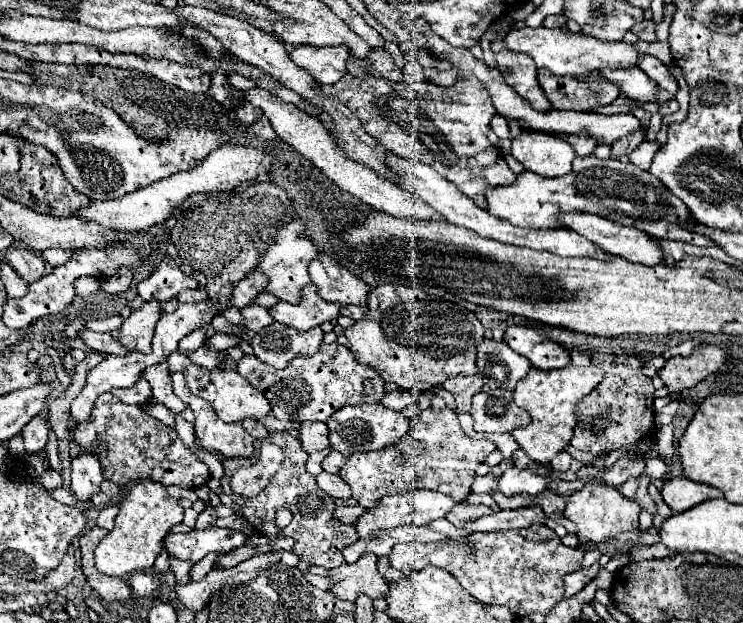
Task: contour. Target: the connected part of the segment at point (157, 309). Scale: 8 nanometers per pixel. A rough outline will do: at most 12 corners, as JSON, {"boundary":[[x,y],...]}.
{"boundary":[[161,306],[135,310],[113,338],[129,352],[151,352]]}

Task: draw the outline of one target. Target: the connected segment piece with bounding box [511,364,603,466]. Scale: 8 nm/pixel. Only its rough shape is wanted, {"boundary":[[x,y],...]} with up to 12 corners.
{"boundary":[[531,368],[513,400],[531,416],[511,432],[547,466],[565,450],[577,402],[603,370]]}

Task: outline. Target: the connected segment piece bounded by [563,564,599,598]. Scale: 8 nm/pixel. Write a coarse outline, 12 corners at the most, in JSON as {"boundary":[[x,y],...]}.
{"boundary":[[599,564],[563,578],[565,598],[575,596],[595,578]]}

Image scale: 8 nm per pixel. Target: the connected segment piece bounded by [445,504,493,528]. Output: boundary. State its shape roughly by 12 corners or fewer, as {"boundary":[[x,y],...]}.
{"boundary":[[458,504],[445,518],[460,528],[493,512],[486,505]]}

